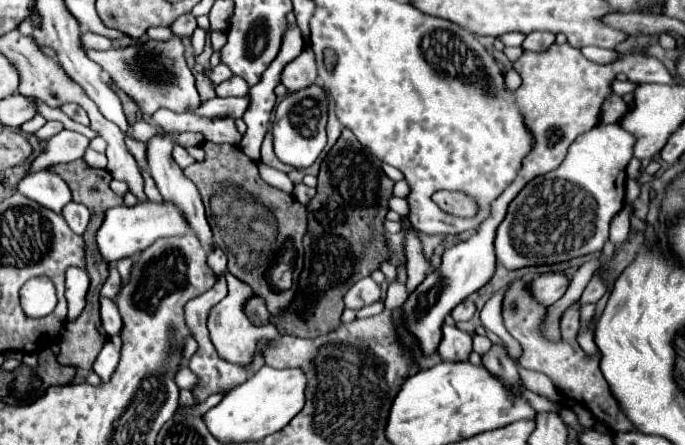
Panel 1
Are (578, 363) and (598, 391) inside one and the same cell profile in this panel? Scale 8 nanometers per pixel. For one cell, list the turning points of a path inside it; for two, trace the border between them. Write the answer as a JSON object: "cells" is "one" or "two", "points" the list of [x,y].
{"cells":"one","points":[[588,380]]}

